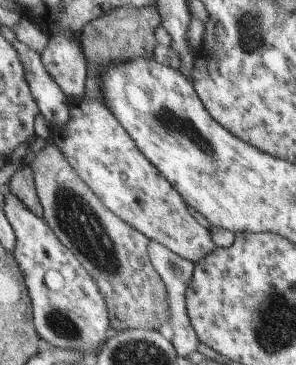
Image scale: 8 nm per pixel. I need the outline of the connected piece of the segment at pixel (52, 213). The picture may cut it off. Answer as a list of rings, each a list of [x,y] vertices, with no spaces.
[[[49,139],[46,147],[31,162],[45,207],[44,218],[95,277],[107,298],[115,331],[124,332],[130,328],[158,330],[168,323],[171,310],[166,286],[147,252],[150,239],[116,215],[94,193],[54,140]]]

